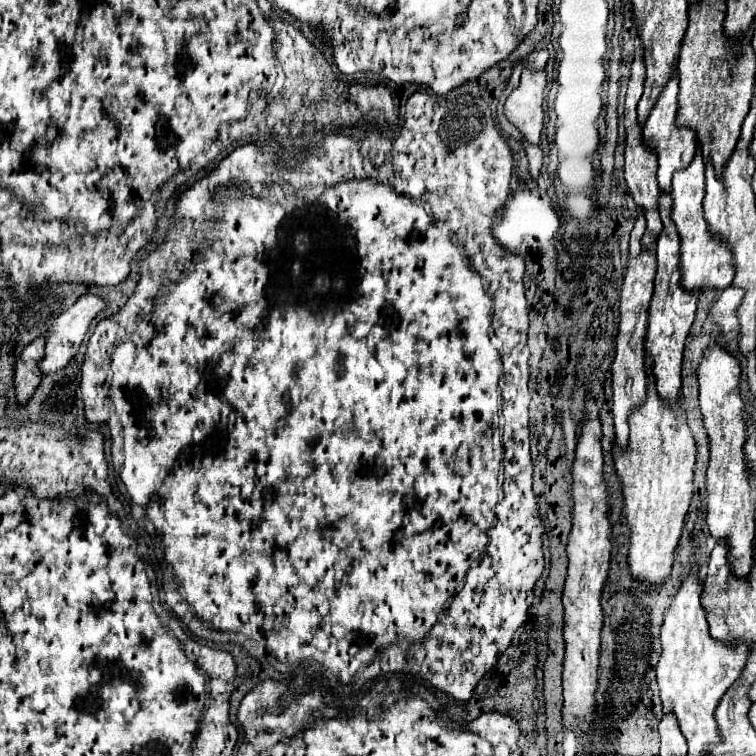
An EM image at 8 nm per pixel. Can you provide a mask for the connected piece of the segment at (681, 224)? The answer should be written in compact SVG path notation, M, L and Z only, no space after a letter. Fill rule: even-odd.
M696 152L694 162L686 170L674 174L672 180L672 220L682 238L680 242L680 268L682 268L682 286L686 290L706 290L706 288L728 288L734 280L734 266L730 266L730 250L726 246L718 246L714 238L710 238L710 230L706 230L706 218L702 214L702 198L704 198L704 160L702 152Z

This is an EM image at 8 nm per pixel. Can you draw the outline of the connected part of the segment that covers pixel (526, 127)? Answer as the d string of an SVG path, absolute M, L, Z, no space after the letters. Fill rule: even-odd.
M524 70L520 86L506 98L506 118L522 130L522 134L532 142L540 142L542 122L544 122L544 90L546 74L542 70Z

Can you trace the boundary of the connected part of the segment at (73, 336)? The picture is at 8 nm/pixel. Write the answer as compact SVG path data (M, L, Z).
M84 294L78 302L60 314L56 322L48 328L46 358L40 362L42 374L62 370L78 352L90 322L108 306L108 302L96 294Z

